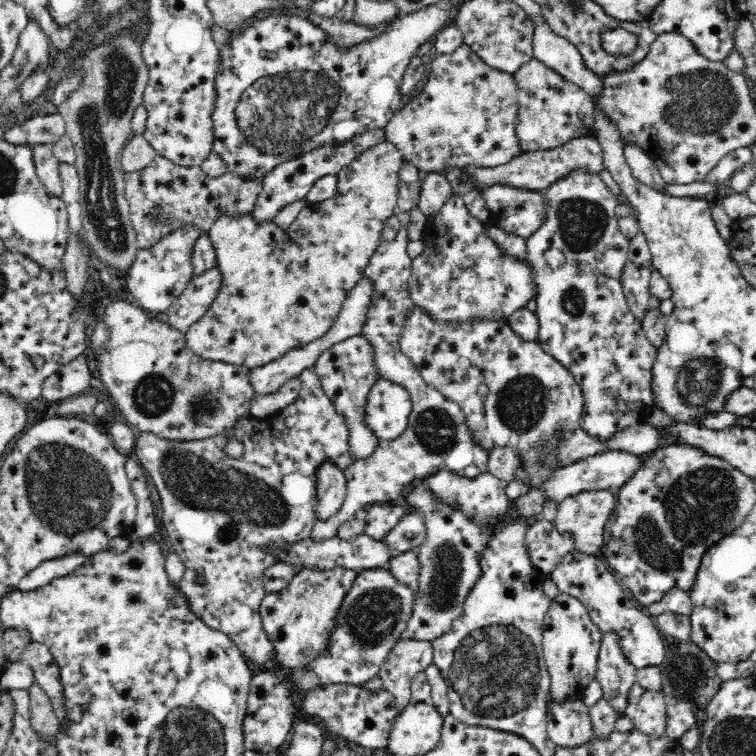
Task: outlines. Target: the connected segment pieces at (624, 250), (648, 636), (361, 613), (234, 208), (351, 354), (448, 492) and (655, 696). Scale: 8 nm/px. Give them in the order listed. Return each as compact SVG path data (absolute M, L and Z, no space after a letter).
M579 170L572 172L564 180L558 180L556 184L552 184L550 188L544 189L540 193L543 198L543 205L545 206L543 219L541 220L540 226L525 240L526 264L528 264L528 268L532 269L532 281L536 285L535 314L539 319L539 332L536 339L543 350L556 358L556 360L559 360L564 367L568 368L580 384L584 395L584 406L579 420L579 426L594 436L601 436L607 439L617 430L631 425L638 420L646 419L646 415L653 410L653 400L650 390L650 384L652 384L651 368L657 353L657 348L654 348L652 343L647 339L647 336L642 333L643 328L641 327L641 323L636 321L636 317L632 315L630 308L627 306L626 295L622 291L623 286L621 285L621 280L623 279L624 268L629 264L628 251L630 242L620 230L619 216L616 214L616 208L622 200L619 196L615 196L608 190L599 176L594 176L587 172L580 172Z
M572 550L558 562L558 566L552 570L548 578L562 593L574 595L583 605L586 605L592 621L600 627L602 634L610 629L616 629L620 633L622 649L636 668L659 666L664 662L666 644L662 633L656 628L654 618L647 616L644 610L634 607L634 602L626 597L624 590L600 555L588 556Z
M387 569L360 570L340 608L338 628L331 636L330 654L316 656L310 664L309 668L317 674L320 685L362 686L376 678L399 634L405 629L412 599L413 590L392 578Z
M158 154L146 168L126 173L124 180L129 219L136 231L140 250L156 247L174 231L195 228L200 236L209 235L212 224L220 218L248 216L261 189L261 182L242 179L231 172L211 177L200 166L180 166Z
M352 336L348 340L333 344L323 350L314 363L316 373L320 378L324 392L332 399L338 413L344 413L348 419L348 439L350 439L350 451L352 460L369 455L378 438L365 428L361 416L366 402L366 393L380 380L374 368L373 352L367 342L360 336Z
M444 469L440 473L422 480L422 483L430 491L440 496L440 499L462 503L463 509L467 512L468 516L480 521L481 524L488 524L488 521L496 520L497 516L504 516L503 512L512 502L505 495L504 489L506 484L488 470L484 474L480 474L480 476L466 478L448 469Z
M644 689L638 703L630 710L636 729L652 737L666 734L668 696L660 689Z

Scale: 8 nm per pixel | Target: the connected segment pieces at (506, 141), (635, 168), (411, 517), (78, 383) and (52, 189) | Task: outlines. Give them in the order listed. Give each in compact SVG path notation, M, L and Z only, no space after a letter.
M466 44L452 54L436 55L430 61L428 81L422 92L400 109L383 128L385 140L402 151L406 161L424 172L444 174L444 168L470 164L482 168L502 167L523 153L518 132L519 88L513 74L490 68Z
M635 146L624 148L624 156L628 166L631 168L632 176L637 178L640 183L645 184L656 192L663 193L668 190L667 182L662 179L653 160L639 148Z
M414 512L404 516L381 541L394 553L414 550L425 539L424 521Z
M78 355L69 364L48 376L42 384L42 398L60 402L65 398L90 391L92 372L84 355Z
M36 144L32 147L35 148L36 174L40 182L44 184L50 196L60 199L63 194L63 184L60 178L61 162L55 157L51 146Z

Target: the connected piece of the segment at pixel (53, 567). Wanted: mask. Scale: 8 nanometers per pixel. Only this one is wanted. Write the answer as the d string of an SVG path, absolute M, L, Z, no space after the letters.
M68 555L64 558L48 560L31 570L15 588L26 592L38 590L50 584L55 578L68 576L68 573L74 572L74 569L84 561L85 558L82 555Z

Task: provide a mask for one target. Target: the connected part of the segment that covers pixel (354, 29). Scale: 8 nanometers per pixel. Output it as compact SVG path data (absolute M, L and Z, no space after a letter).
M310 11L307 19L325 34L329 44L334 45L334 49L346 53L360 44L370 43L371 40L378 39L392 26L392 22L396 18L400 18L403 15L400 12L396 12L394 18L380 21L374 25L362 25L354 17L344 19L340 14L326 17L314 11Z

